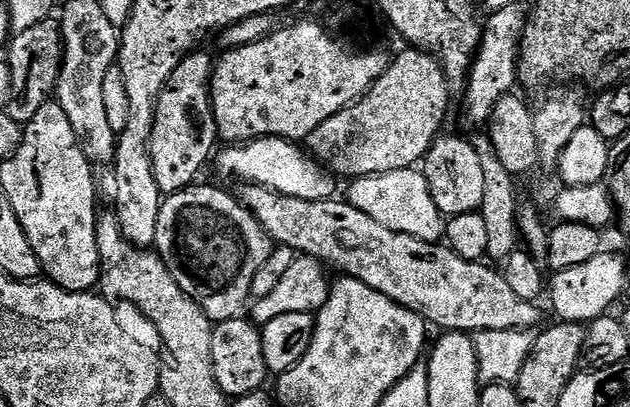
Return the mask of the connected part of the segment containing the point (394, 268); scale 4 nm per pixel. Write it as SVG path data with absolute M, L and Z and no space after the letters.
M262 184L240 185L239 199L243 207L251 210L251 214L260 222L274 245L290 248L302 256L314 256L316 260L334 264L338 273L353 276L362 280L371 290L379 290L379 294L387 294L391 302L419 314L426 325L437 327L446 332L467 332L476 334L483 330L515 330L516 328L538 327L541 312L532 300L521 300L507 286L504 275L497 272L488 263L479 260L459 258L444 243L423 242L419 238L411 238L411 234L399 234L395 230L387 230L375 218L363 214L363 210L355 210L344 199L304 200L287 194L279 194Z

